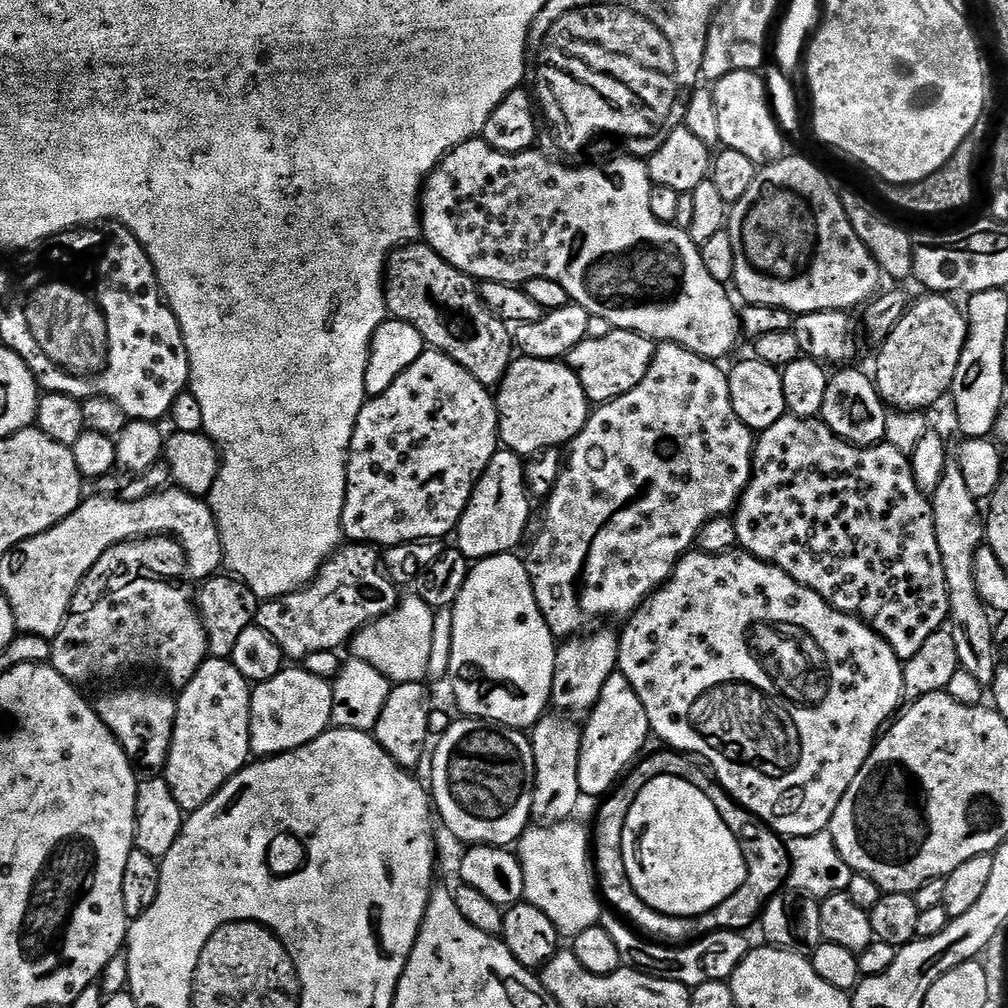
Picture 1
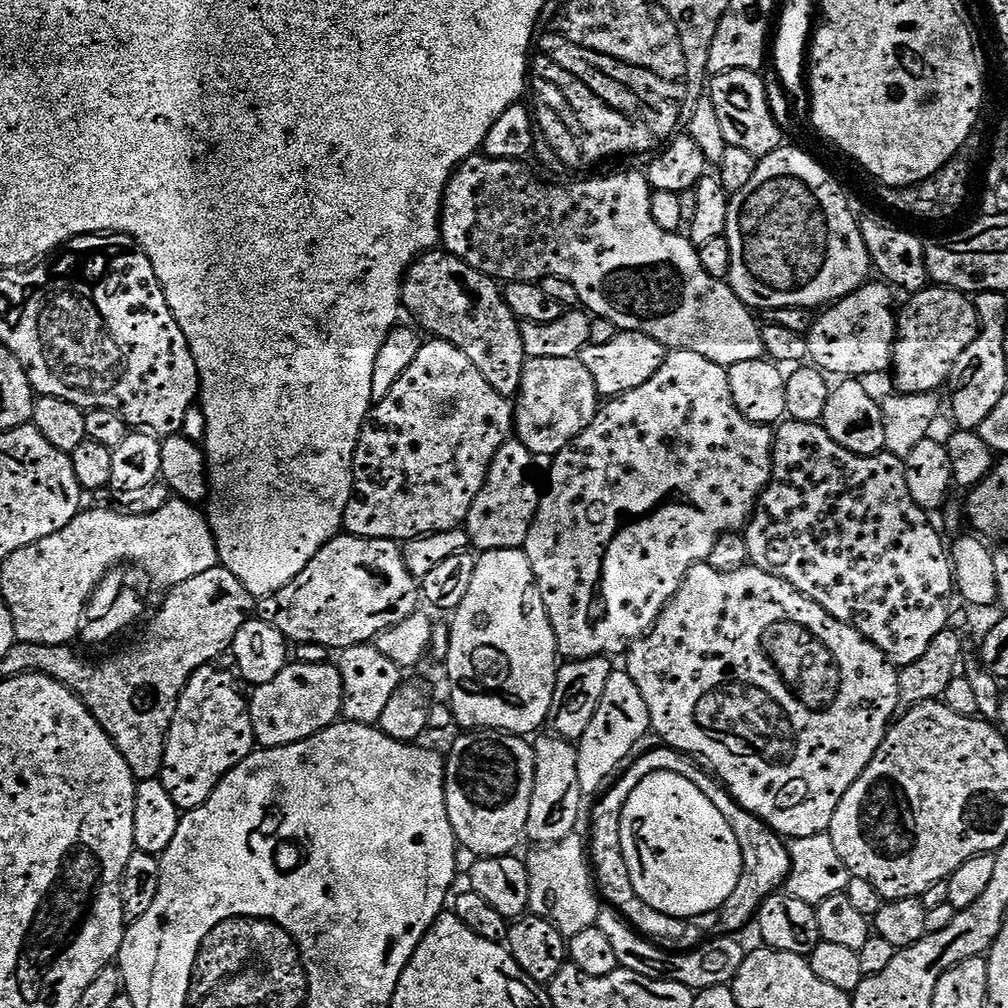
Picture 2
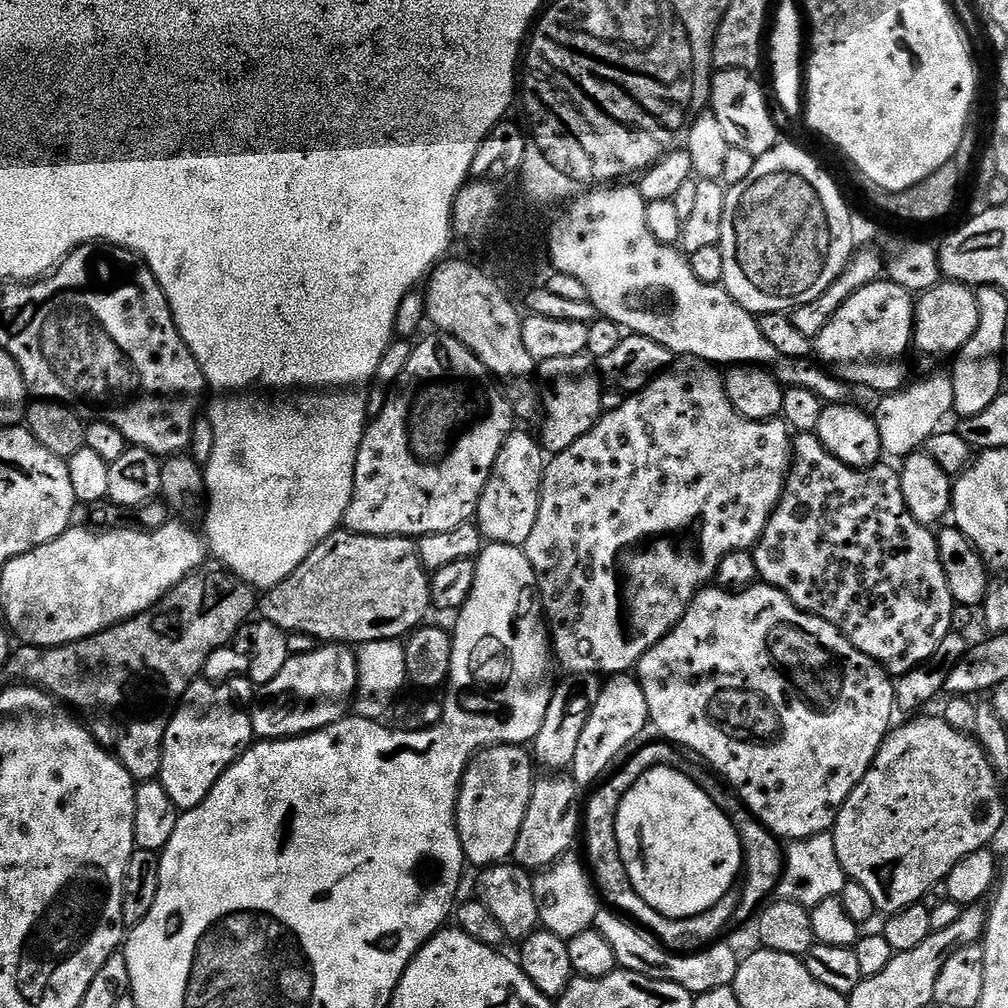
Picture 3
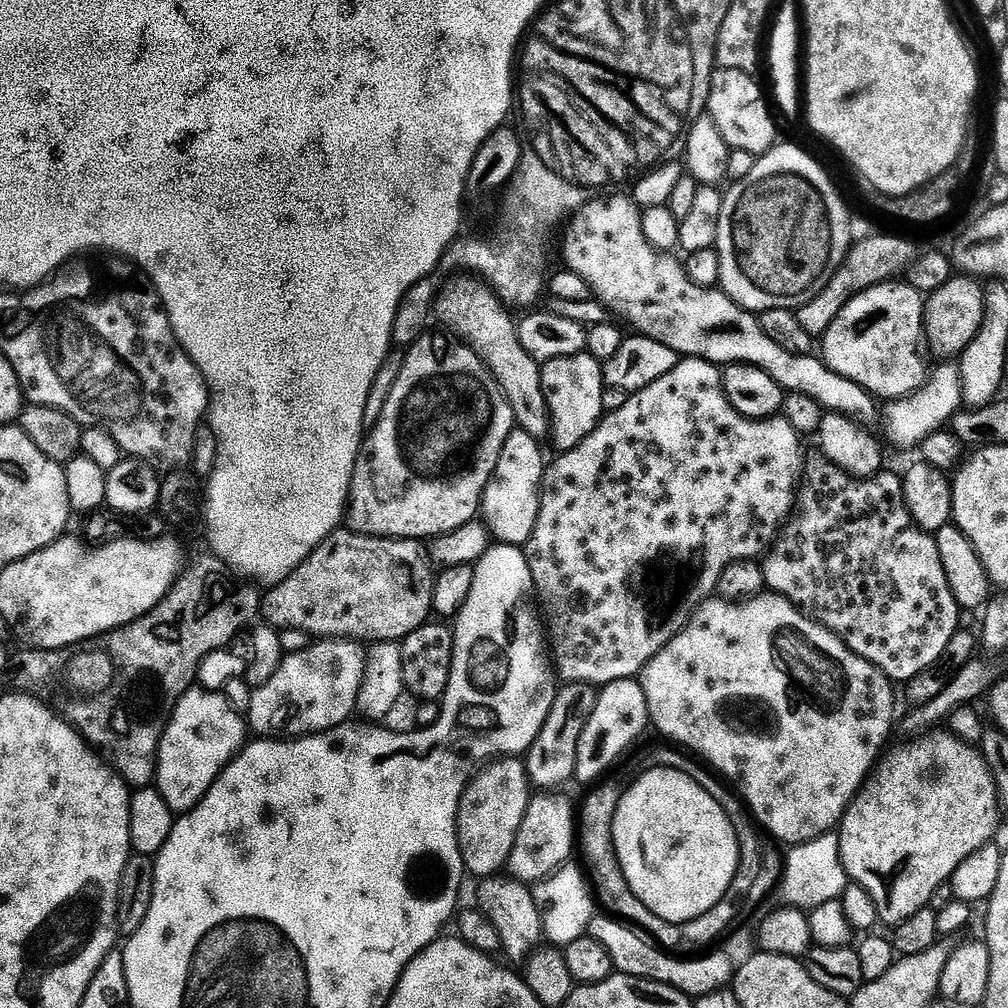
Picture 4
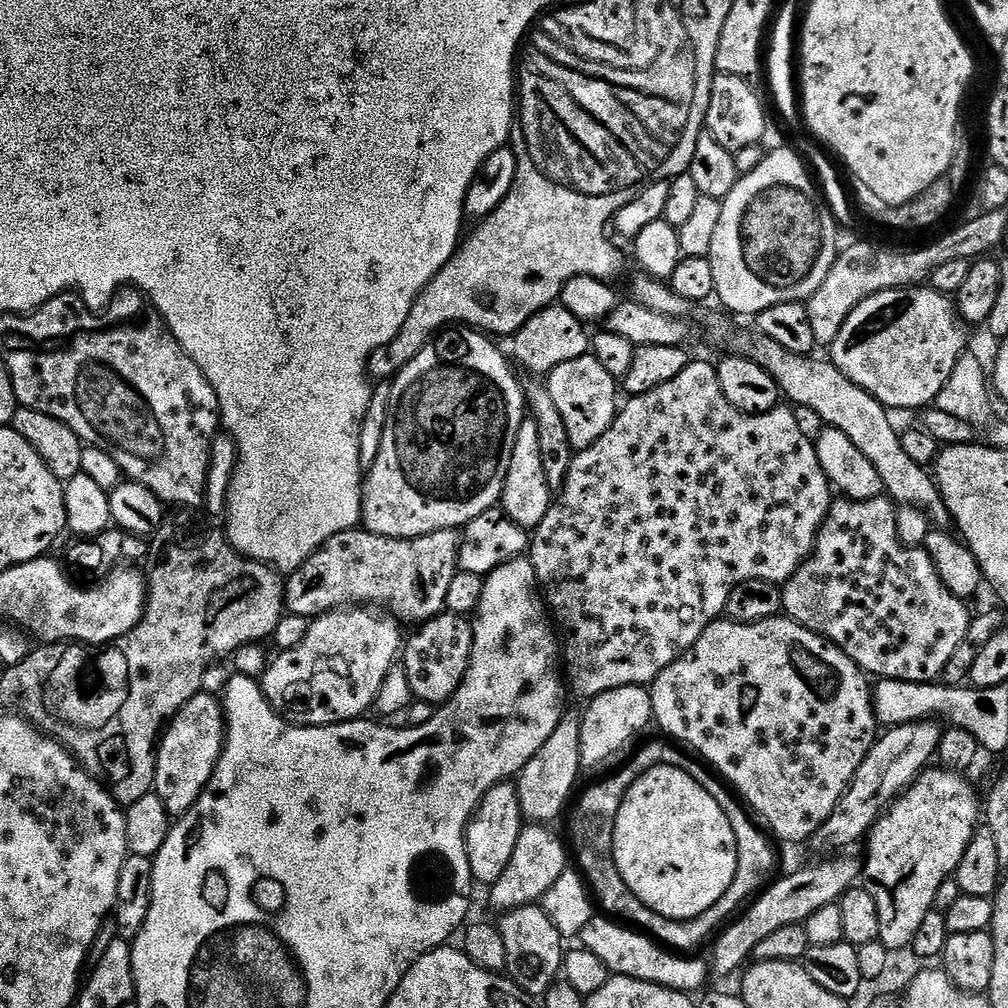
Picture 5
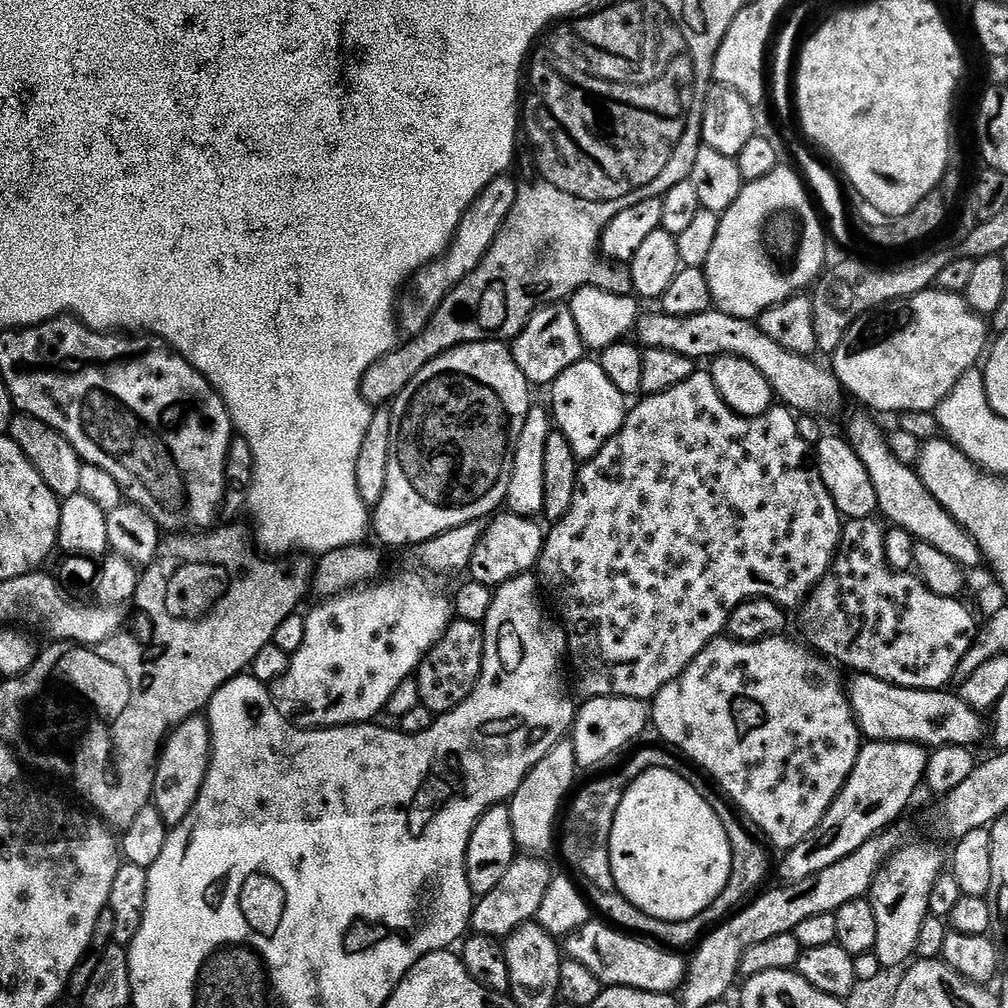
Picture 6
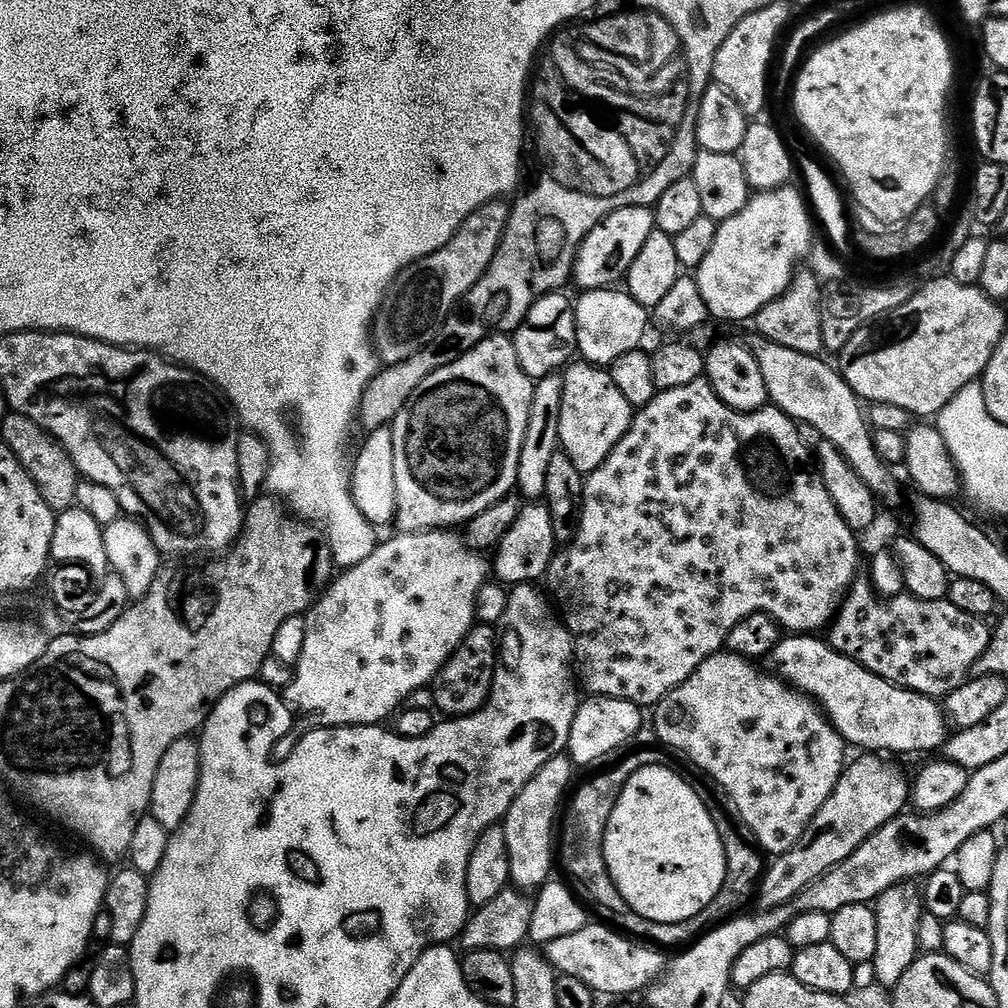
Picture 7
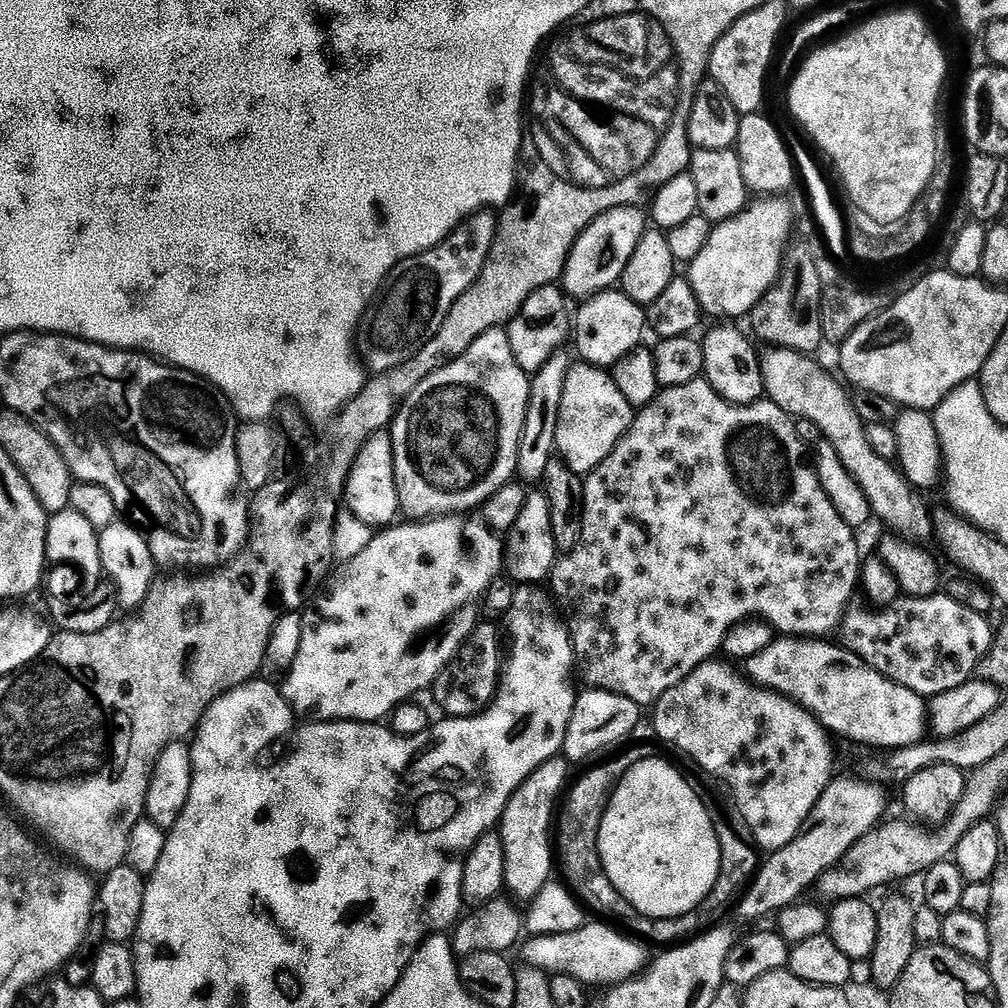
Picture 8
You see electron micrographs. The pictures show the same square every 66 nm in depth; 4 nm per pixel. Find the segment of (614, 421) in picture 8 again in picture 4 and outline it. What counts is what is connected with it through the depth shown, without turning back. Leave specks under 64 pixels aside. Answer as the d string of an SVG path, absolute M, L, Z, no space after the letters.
M585 350L566 358L543 361L540 373L552 414L554 441L556 440L559 445L560 452L568 452L574 446L578 446L582 438L590 435L606 414L606 407L604 408L606 385L601 361L597 360L592 352Z

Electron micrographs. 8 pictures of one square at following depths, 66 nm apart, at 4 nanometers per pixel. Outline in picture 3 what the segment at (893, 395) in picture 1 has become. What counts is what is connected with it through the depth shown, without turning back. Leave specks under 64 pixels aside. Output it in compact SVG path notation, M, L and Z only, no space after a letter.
M945 279L935 284L928 292L919 293L915 306L914 348L915 351L925 352L928 356L955 357L964 349L966 342L974 338L978 330L978 298L969 285Z

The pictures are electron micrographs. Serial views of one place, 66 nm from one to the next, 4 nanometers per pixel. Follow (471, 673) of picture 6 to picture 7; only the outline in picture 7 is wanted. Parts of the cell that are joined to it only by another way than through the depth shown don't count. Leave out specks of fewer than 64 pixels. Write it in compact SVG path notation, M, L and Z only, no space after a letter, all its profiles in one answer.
M477 623L468 637L452 651L447 662L436 673L431 685L435 709L446 716L468 715L480 711L492 691L492 678L498 667L498 632L491 624Z

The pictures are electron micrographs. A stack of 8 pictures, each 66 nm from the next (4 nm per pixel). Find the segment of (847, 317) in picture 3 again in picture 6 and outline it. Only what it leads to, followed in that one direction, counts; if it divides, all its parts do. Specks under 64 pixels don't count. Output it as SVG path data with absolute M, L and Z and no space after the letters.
M933 286L927 292L919 292L907 300L882 304L859 316L854 326L846 330L842 346L838 346L831 357L830 368L845 393L858 396L880 412L936 412L961 378L981 363L990 344L988 328L990 332L989 321L976 312L961 293L945 292L943 288Z

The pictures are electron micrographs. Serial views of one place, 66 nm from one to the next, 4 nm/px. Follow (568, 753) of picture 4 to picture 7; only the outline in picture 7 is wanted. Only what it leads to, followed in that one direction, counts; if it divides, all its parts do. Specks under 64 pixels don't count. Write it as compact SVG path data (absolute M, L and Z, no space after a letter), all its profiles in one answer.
M567 755L552 757L550 762L546 762L546 766L542 766L542 770L538 770L538 774L534 774L534 778L530 778L530 782L526 782L526 786L520 791L518 798L514 798L508 815L502 821L512 867L511 883L517 889L539 890L549 883L552 860L554 864L554 829L561 811L560 799L572 780L572 771L574 765Z

